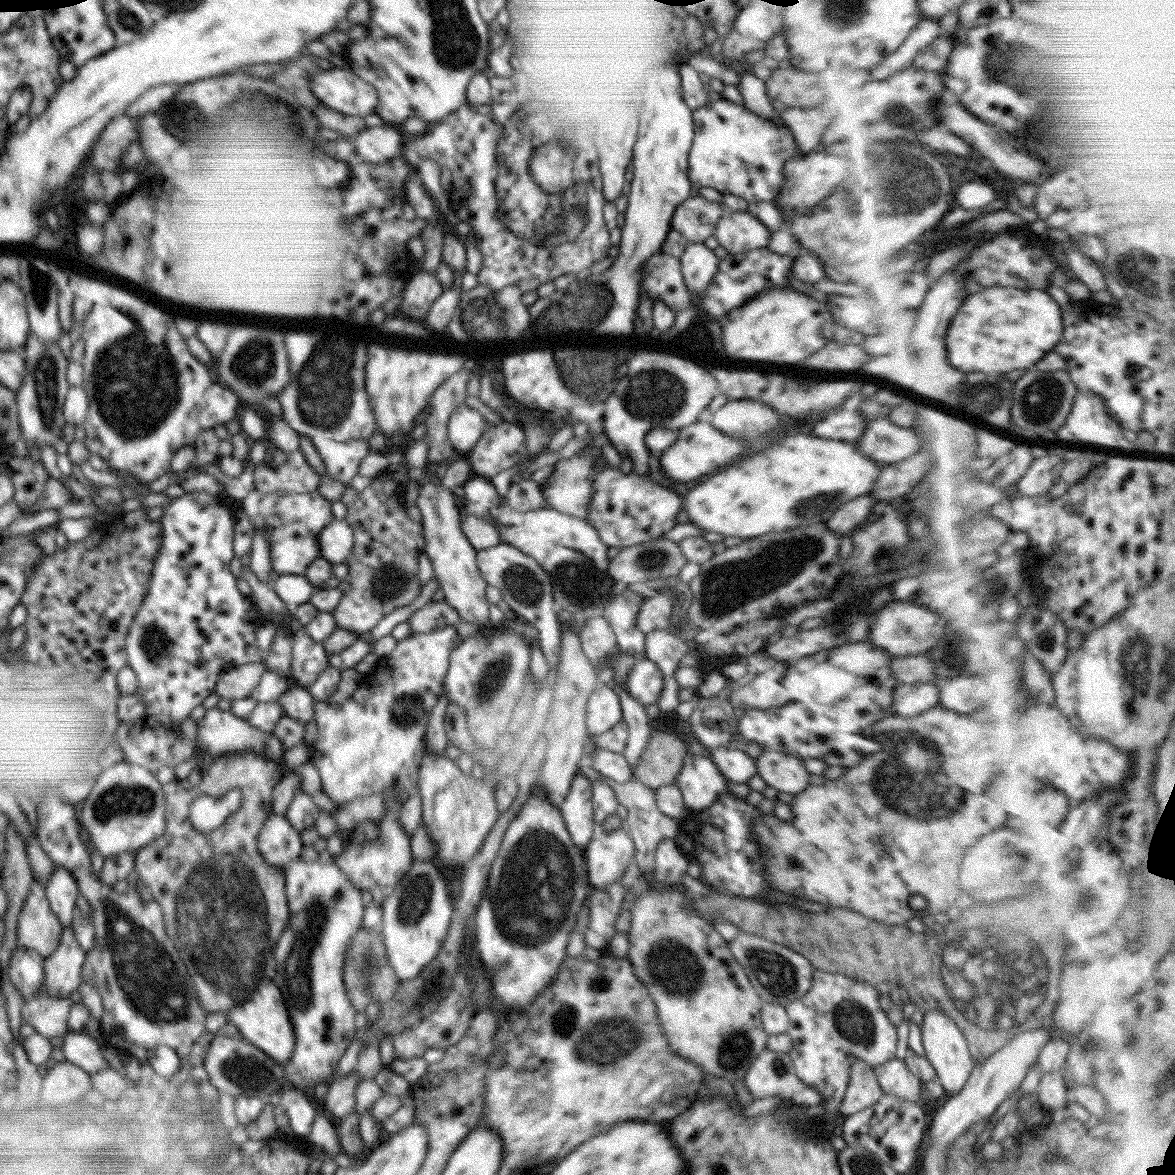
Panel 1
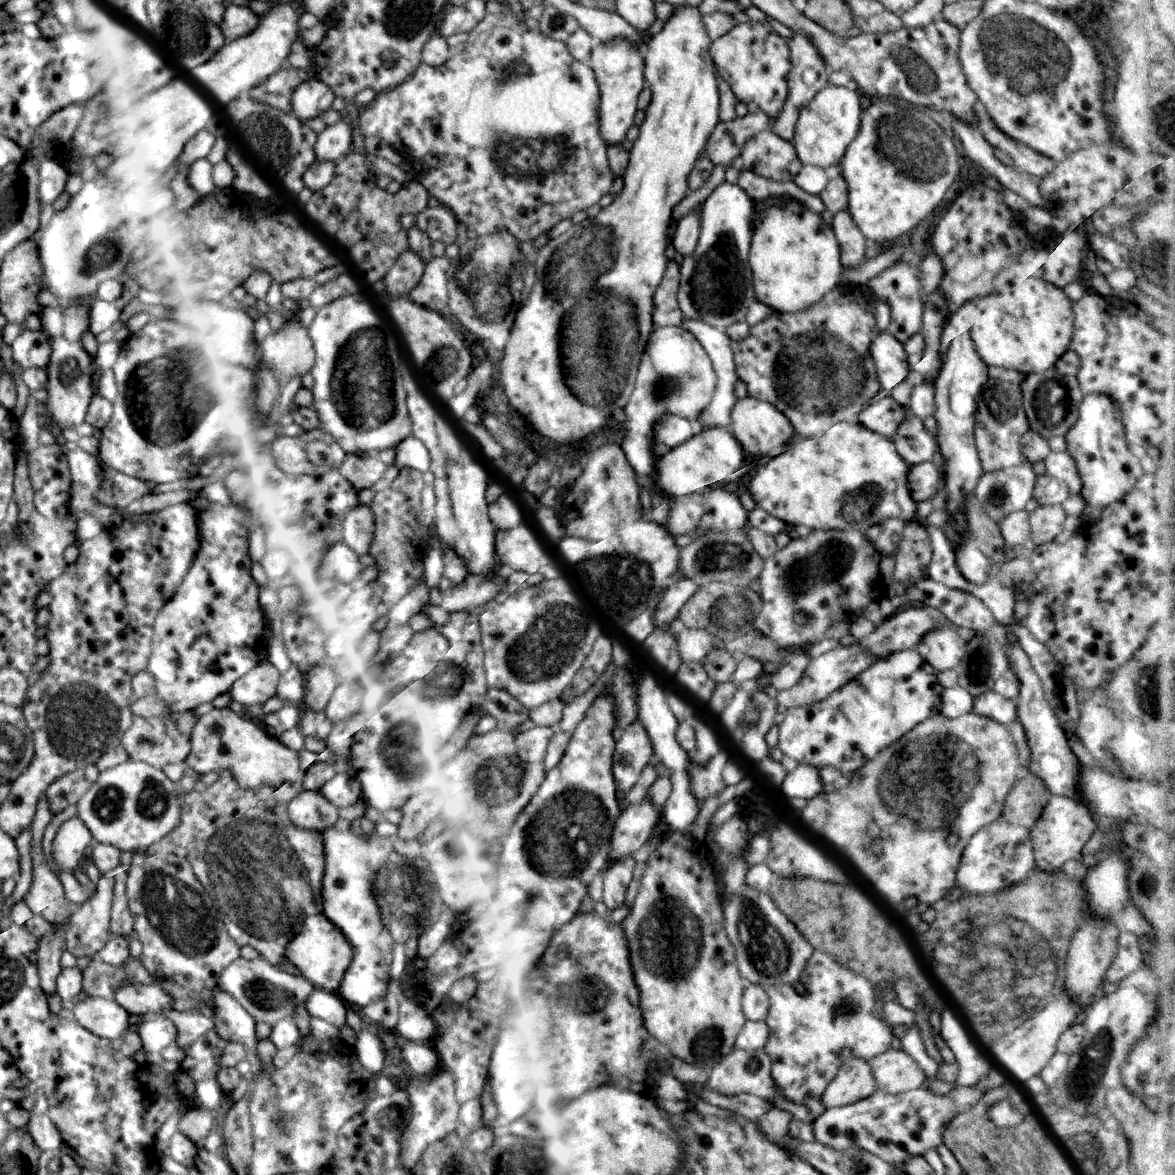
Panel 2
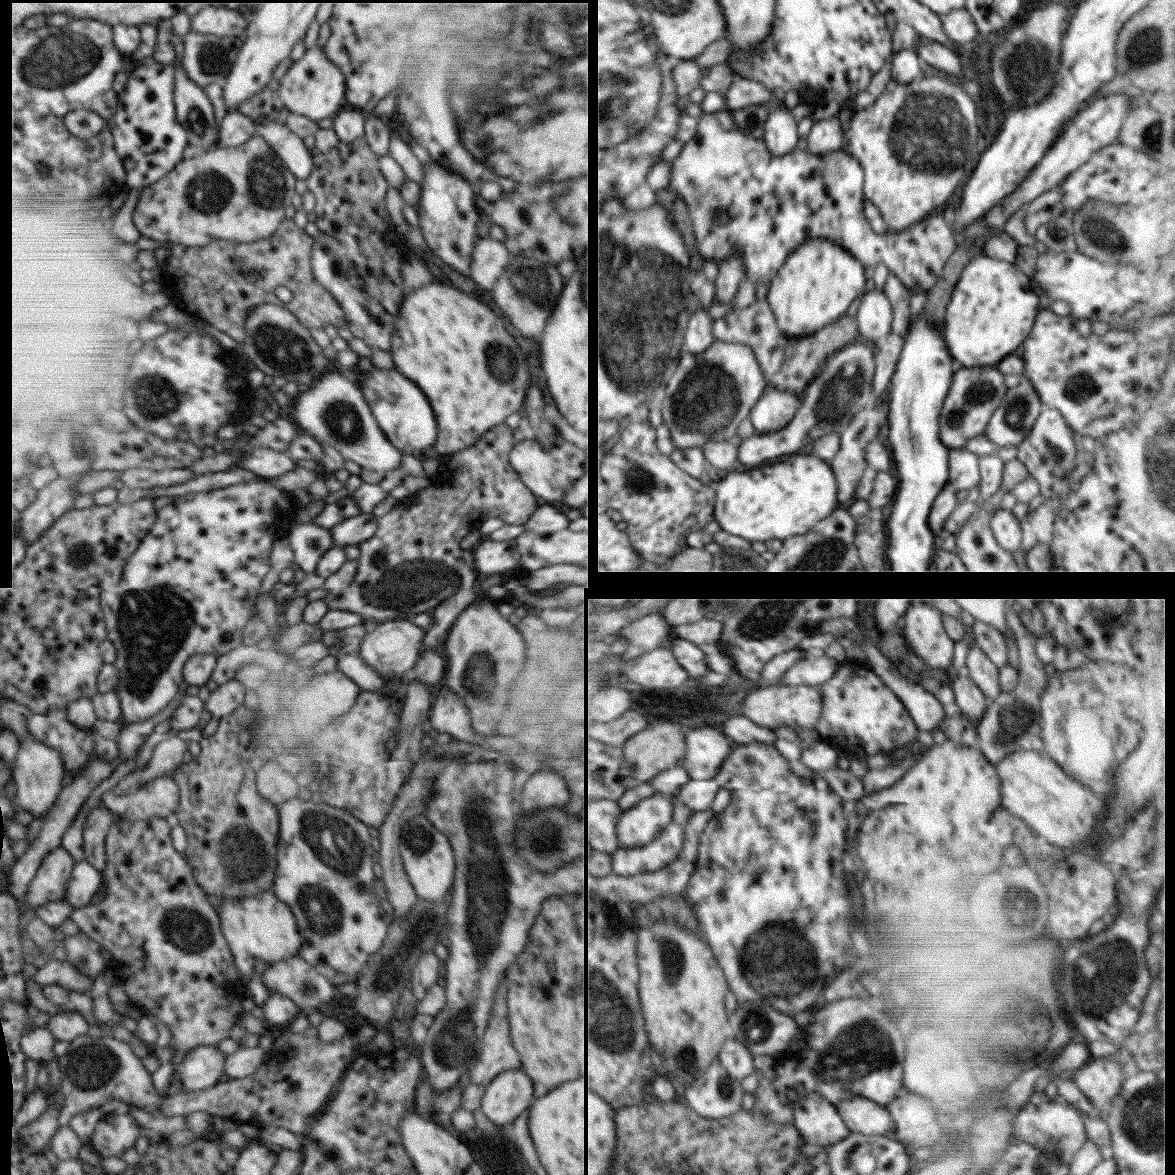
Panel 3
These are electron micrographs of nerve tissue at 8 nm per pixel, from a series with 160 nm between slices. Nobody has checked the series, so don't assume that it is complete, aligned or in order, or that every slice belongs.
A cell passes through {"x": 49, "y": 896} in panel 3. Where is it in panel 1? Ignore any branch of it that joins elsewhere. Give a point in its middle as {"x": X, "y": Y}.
{"x": 38, "y": 927}

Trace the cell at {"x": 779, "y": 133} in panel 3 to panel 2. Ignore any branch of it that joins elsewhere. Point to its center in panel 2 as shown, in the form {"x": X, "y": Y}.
{"x": 717, "y": 287}

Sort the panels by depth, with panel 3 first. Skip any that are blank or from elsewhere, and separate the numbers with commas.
3, 1, 2

